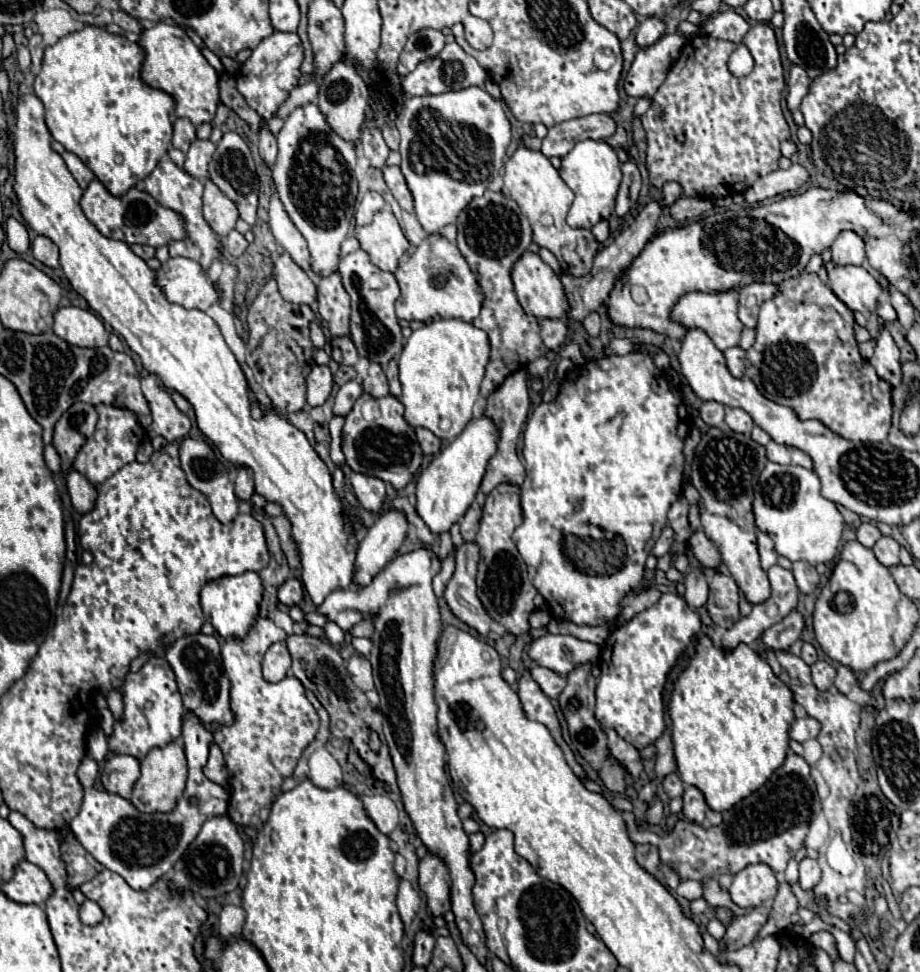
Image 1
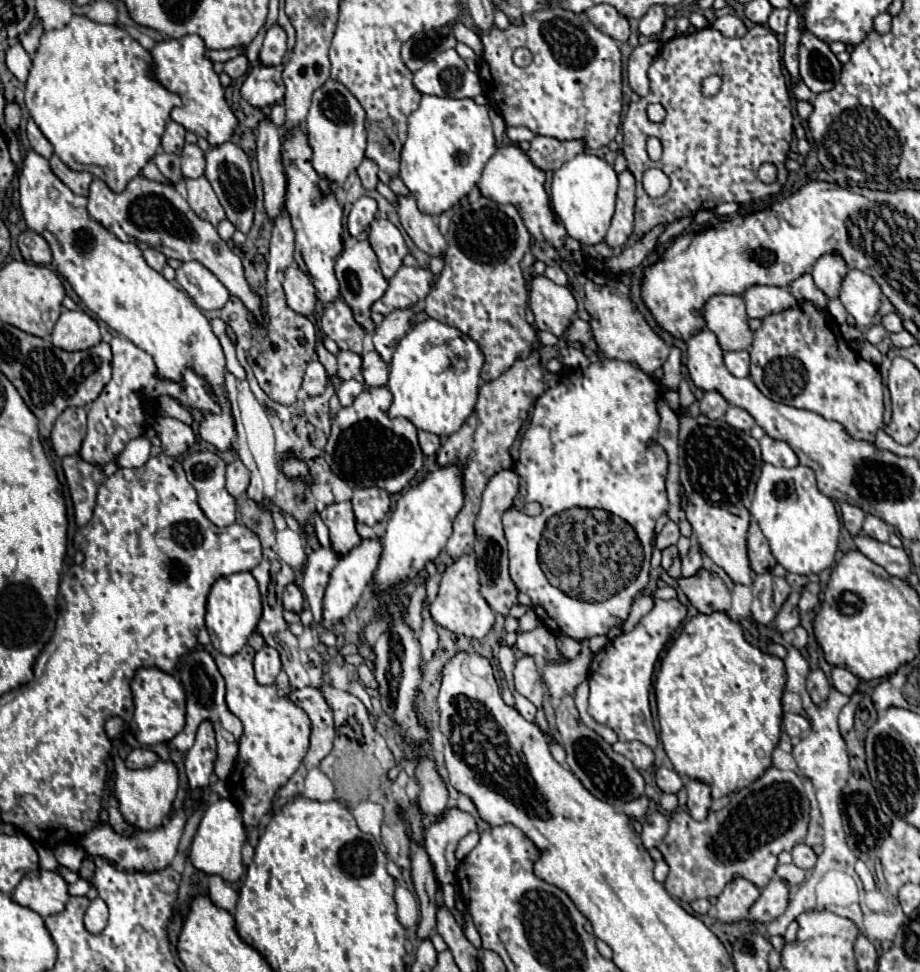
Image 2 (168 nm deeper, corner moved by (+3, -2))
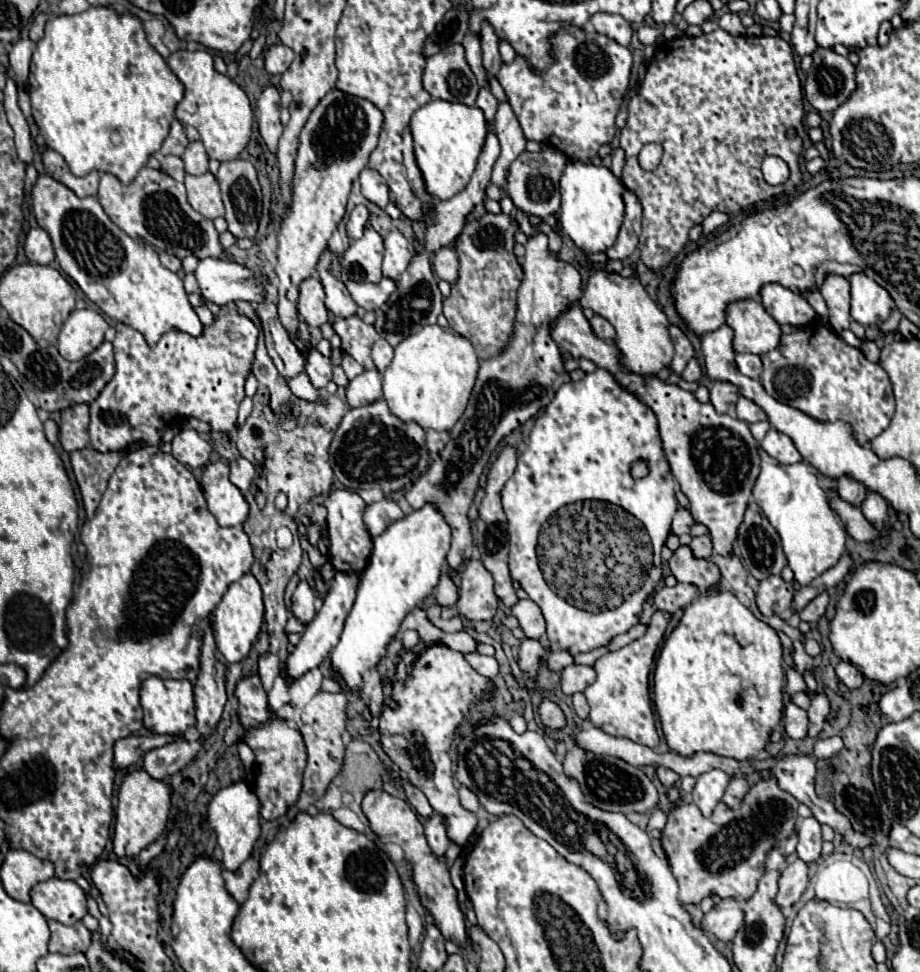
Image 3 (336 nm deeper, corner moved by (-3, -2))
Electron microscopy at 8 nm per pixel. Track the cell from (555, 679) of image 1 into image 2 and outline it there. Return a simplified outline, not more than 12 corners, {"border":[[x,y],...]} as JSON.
{"border":[[582,641],[575,659],[543,665],[541,675],[557,699],[573,695],[587,677],[593,653]]}

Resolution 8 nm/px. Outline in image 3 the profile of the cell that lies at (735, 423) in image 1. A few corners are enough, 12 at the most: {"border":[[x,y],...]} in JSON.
{"border":[[739,397],[737,419],[757,423],[765,413],[749,399]]}

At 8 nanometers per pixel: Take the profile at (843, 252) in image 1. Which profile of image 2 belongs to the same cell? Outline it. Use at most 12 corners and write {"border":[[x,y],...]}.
{"border":[[837,253],[813,265],[813,281],[827,295],[839,297],[847,265]]}

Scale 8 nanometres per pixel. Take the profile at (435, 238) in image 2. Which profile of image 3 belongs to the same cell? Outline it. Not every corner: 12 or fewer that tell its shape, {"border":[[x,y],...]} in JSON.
{"border":[[451,247],[435,253],[433,271],[439,279],[455,283],[457,253]]}

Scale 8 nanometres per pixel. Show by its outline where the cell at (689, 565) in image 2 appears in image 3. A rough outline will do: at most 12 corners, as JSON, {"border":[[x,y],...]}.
{"border":[[709,535],[695,537],[691,551],[699,559],[713,555],[713,545]]}

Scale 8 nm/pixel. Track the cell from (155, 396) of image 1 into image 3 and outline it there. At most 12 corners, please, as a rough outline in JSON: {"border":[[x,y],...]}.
{"border":[[181,429],[171,455],[183,465],[209,463],[211,445],[195,429]]}

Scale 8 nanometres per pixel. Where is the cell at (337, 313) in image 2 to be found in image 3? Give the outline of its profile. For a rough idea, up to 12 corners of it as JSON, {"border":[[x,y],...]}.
{"border":[[351,315],[335,319],[341,349],[371,369],[373,325]]}

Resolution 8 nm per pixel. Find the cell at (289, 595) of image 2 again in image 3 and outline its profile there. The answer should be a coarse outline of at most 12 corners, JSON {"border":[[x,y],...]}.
{"border":[[299,581],[291,611],[299,621],[315,617],[313,589]]}

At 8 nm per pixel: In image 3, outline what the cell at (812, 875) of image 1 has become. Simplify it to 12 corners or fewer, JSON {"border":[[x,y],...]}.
{"border":[[801,819],[797,857],[815,863],[821,857],[821,825]]}

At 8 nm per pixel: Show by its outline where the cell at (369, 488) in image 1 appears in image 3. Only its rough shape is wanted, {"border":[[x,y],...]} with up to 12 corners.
{"border":[[381,499],[365,507],[365,527],[373,537],[403,517],[399,505]]}

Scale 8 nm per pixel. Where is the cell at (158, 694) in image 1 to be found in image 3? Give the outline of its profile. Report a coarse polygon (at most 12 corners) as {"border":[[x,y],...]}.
{"border":[[189,679],[141,685],[143,725],[183,735],[195,725]]}

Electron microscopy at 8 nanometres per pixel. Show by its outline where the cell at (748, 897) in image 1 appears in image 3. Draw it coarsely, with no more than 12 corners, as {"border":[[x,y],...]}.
{"border":[[721,899],[701,929],[731,941],[743,925],[741,901]]}

